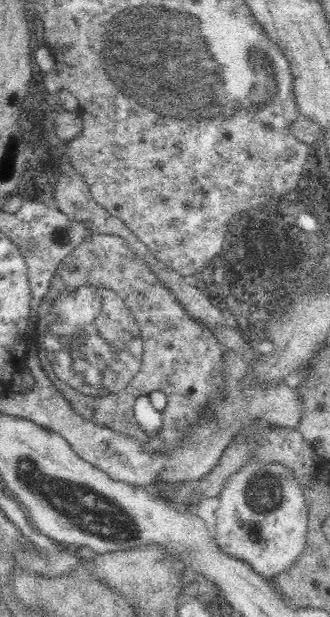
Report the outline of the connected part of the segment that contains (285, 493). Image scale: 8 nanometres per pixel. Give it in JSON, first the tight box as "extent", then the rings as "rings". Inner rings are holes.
{"extent":[216,458,308,580],"rings":[[[257,458],[246,461],[228,481],[218,495],[216,539],[218,547],[230,557],[248,561],[250,567],[266,580],[276,578],[288,569],[306,546],[308,532],[308,507],[303,495],[305,486],[294,476],[291,468],[277,462],[259,462]]]}

